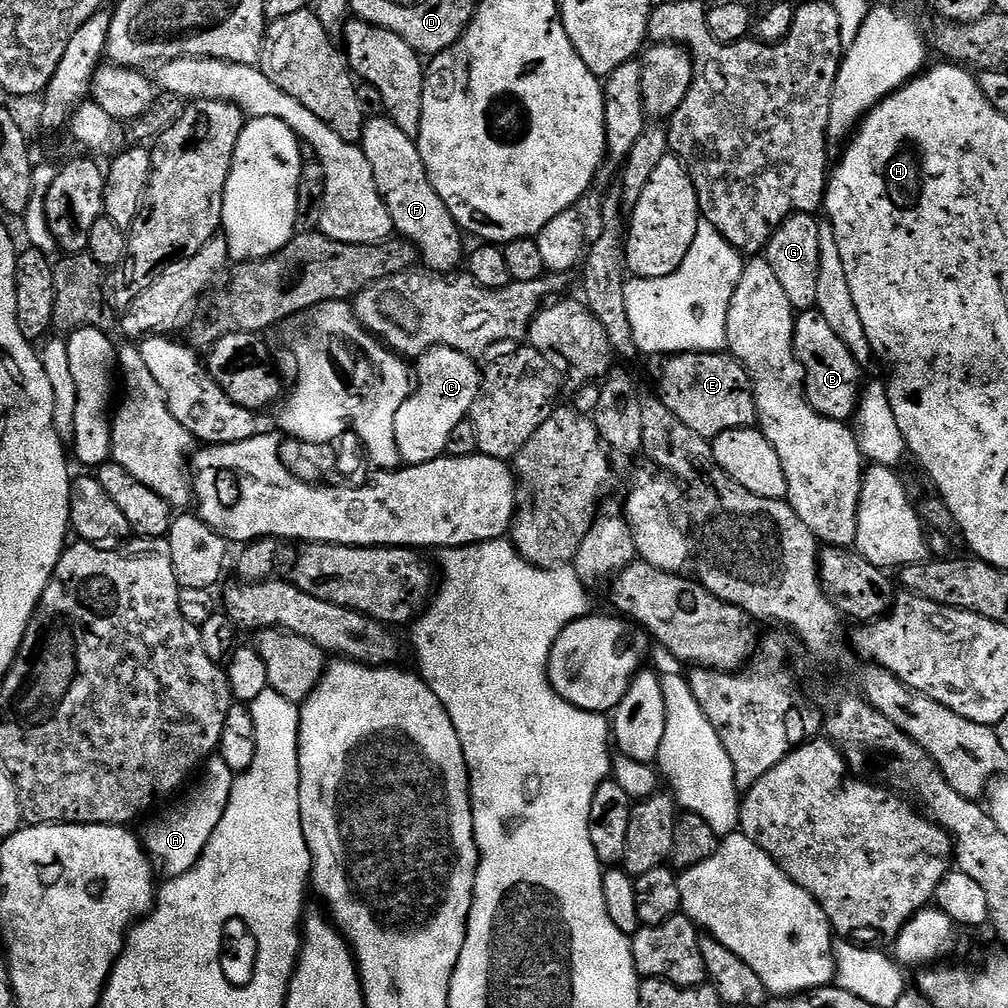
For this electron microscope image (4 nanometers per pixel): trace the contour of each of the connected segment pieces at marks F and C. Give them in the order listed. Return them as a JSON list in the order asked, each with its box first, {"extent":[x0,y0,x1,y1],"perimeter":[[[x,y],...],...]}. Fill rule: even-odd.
[{"extent":[362,115,466,274],"perimeter":[[[383,115],[376,119],[369,119],[365,123],[362,147],[370,162],[370,170],[374,170],[374,182],[386,202],[386,210],[390,210],[393,229],[416,247],[419,259],[425,269],[437,274],[455,273],[459,269],[456,267],[459,264],[461,267],[466,256],[466,250],[464,252],[465,237],[462,235],[462,229],[456,225],[456,219],[450,214],[450,210],[446,210],[446,202],[442,202],[442,198],[438,198],[438,194],[426,174],[426,166],[422,162],[420,151],[416,148],[415,139],[402,130],[398,130],[398,126],[393,120],[388,119],[387,115]]]},{"extent":[394,346,482,465],"perimeter":[[[446,346],[432,348],[415,361],[412,395],[400,407],[394,418],[394,442],[398,442],[398,454],[405,465],[425,464],[431,460],[437,460],[438,457],[447,453],[450,430],[454,430],[454,426],[458,426],[458,422],[469,419],[474,402],[480,393],[482,368],[476,363],[477,361],[465,352],[459,352]]]}]

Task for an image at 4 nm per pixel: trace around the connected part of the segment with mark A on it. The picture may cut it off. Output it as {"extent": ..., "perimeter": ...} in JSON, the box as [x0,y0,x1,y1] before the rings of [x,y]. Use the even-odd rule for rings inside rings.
{"extent":[142,755,234,878],"perimeter":[[[213,755],[203,765],[199,776],[192,797],[184,804],[184,812],[164,812],[157,820],[150,821],[148,829],[142,832],[142,843],[149,857],[168,878],[186,874],[195,866],[206,850],[206,842],[210,842],[210,834],[214,834],[218,822],[222,822],[222,814],[226,814],[226,806],[230,802],[234,774],[222,757]]]}

